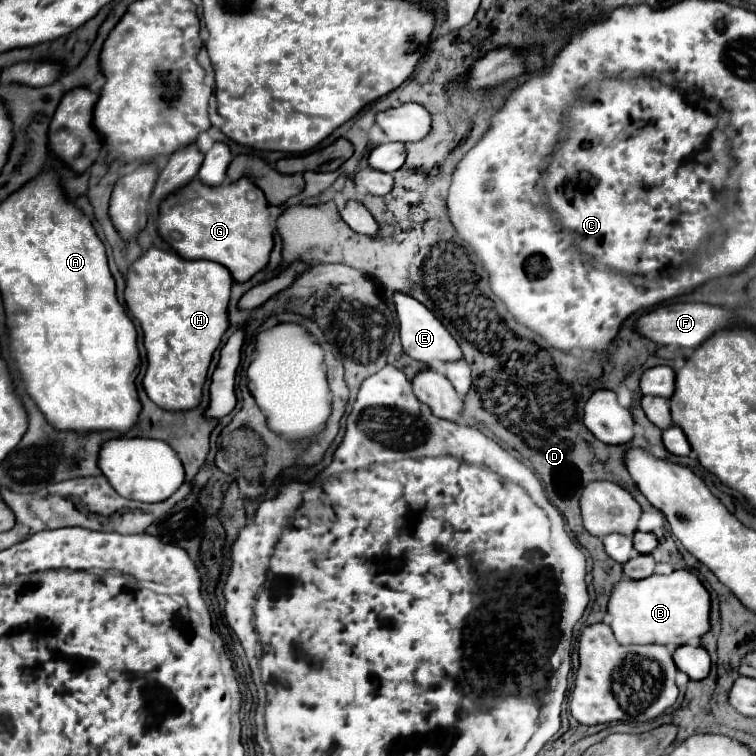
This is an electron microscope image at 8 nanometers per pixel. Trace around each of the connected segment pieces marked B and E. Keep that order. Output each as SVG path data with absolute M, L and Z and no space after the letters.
M687 569L671 575L651 575L639 581L621 579L613 589L607 605L611 629L621 645L699 645L699 637L709 629L709 593L701 581Z
M395 293L395 307L397 307L397 317L399 317L399 335L401 335L401 345L407 355L421 363L431 363L431 361L449 361L449 359L461 359L461 349L457 347L457 341L451 337L451 333L443 327L443 323L417 299L405 293Z

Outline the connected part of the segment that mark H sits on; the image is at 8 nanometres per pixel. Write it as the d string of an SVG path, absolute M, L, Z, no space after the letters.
M157 247L141 253L125 275L125 303L141 321L147 349L143 389L163 409L191 409L199 403L207 369L229 327L227 303L233 277L215 261L185 261L175 251Z

